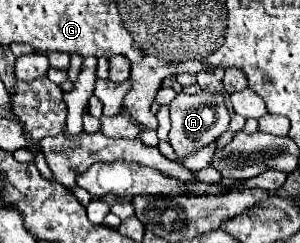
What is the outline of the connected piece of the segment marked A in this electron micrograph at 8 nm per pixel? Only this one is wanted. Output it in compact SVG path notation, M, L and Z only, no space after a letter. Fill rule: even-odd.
M202 91L198 95L178 93L170 103L170 119L172 119L172 129L168 141L178 153L178 157L186 157L198 147L204 147L214 139L218 139L228 129L230 113L226 107L226 97L222 93L210 93L210 91Z

